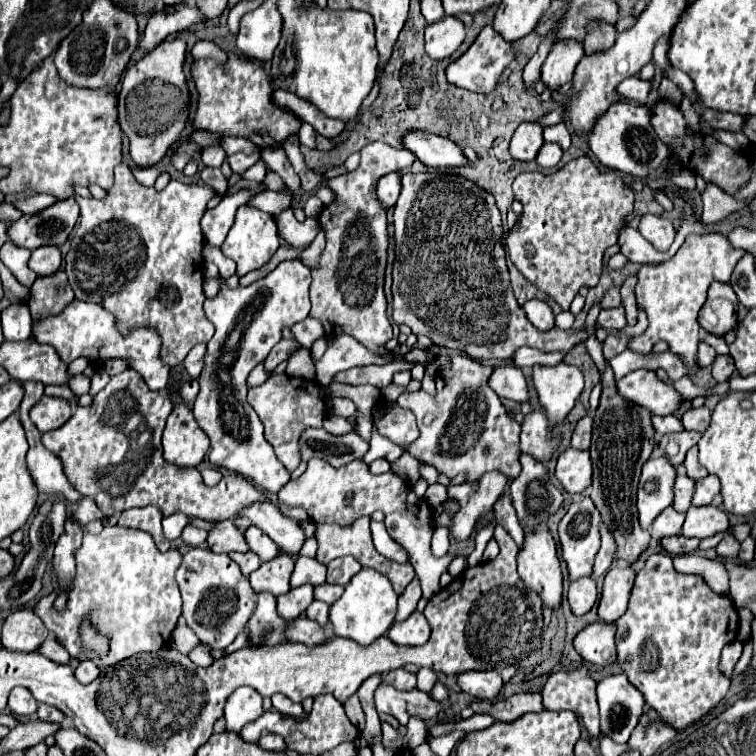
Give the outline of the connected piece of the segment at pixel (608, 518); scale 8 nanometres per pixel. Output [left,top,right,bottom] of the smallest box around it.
[592,367,656,565]

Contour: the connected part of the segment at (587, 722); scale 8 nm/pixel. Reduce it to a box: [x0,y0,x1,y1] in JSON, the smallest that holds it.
[542,667,600,735]

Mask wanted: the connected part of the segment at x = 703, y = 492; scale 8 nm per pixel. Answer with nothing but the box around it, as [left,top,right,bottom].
[694,475,720,505]

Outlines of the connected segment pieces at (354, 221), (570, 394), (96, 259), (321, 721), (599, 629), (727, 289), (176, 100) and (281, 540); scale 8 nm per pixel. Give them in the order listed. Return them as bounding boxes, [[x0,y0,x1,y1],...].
[[310,143,414,353],[534,365,584,427],[64,163,214,367],[240,695,358,753],[574,621,616,665],[700,283,738,337],[118,39,188,167],[238,503,306,557]]

